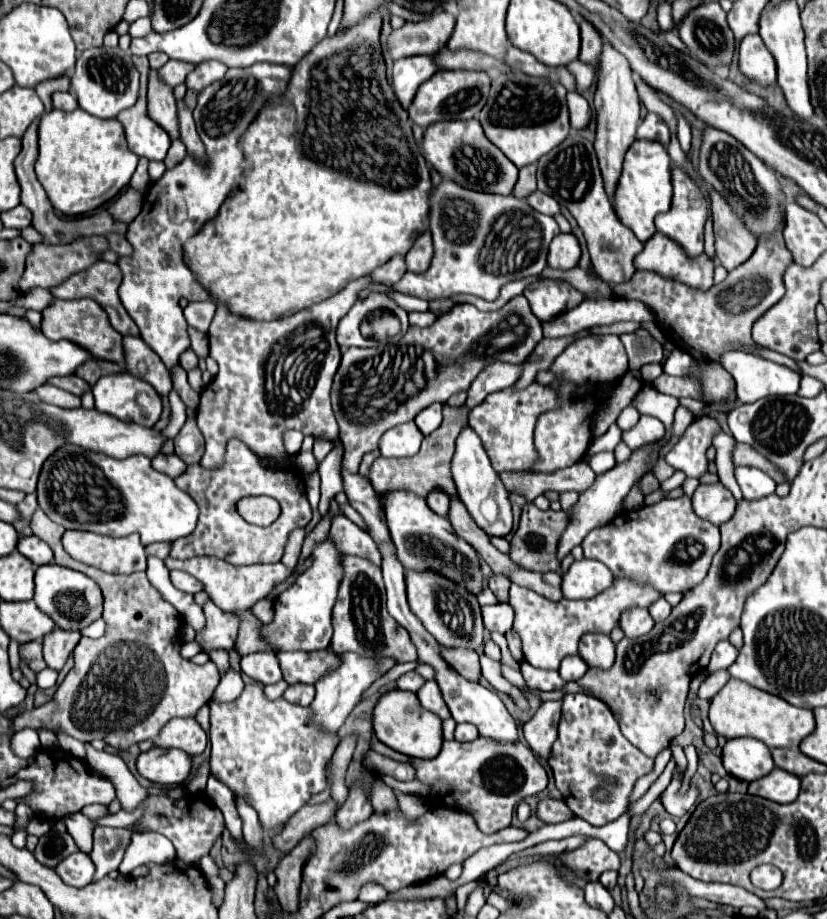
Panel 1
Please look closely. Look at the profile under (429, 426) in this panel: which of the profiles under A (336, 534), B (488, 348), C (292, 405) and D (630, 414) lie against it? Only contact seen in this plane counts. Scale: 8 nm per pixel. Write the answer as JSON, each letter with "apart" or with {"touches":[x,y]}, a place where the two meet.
{"A":"apart","B":{"touches":[426,407]},"C":"apart","D":"apart"}

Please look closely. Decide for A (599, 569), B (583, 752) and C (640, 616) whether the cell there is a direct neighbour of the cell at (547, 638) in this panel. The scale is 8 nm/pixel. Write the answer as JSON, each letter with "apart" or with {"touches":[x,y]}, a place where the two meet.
{"A":{"touches":[590,597]},"B":"apart","C":{"touches":[631,608]}}

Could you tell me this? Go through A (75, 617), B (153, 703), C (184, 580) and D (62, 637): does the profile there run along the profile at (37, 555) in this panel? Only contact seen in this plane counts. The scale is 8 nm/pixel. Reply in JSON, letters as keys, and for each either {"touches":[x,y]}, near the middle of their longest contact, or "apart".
{"A":{"touches":[44,564]},"B":{"touches":[47,545]},"C":"apart","D":"apart"}

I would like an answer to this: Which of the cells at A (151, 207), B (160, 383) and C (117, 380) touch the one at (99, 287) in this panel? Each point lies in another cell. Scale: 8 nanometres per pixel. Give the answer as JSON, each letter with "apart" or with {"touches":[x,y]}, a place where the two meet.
{"A":{"touches":[122,303]},"B":{"touches":[131,335]},"C":"apart"}

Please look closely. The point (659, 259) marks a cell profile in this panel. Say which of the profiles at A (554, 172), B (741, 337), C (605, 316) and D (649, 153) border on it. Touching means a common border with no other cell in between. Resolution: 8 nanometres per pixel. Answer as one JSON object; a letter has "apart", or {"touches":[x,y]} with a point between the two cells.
{"A":{"touches":[636,255]},"B":{"touches":[676,279]},"C":"apart","D":{"touches":[650,237]}}

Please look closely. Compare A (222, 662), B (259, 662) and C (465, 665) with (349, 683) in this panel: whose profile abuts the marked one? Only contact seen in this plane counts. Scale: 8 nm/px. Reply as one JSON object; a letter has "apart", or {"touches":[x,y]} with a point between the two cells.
{"A":"apart","B":"apart","C":"apart"}

